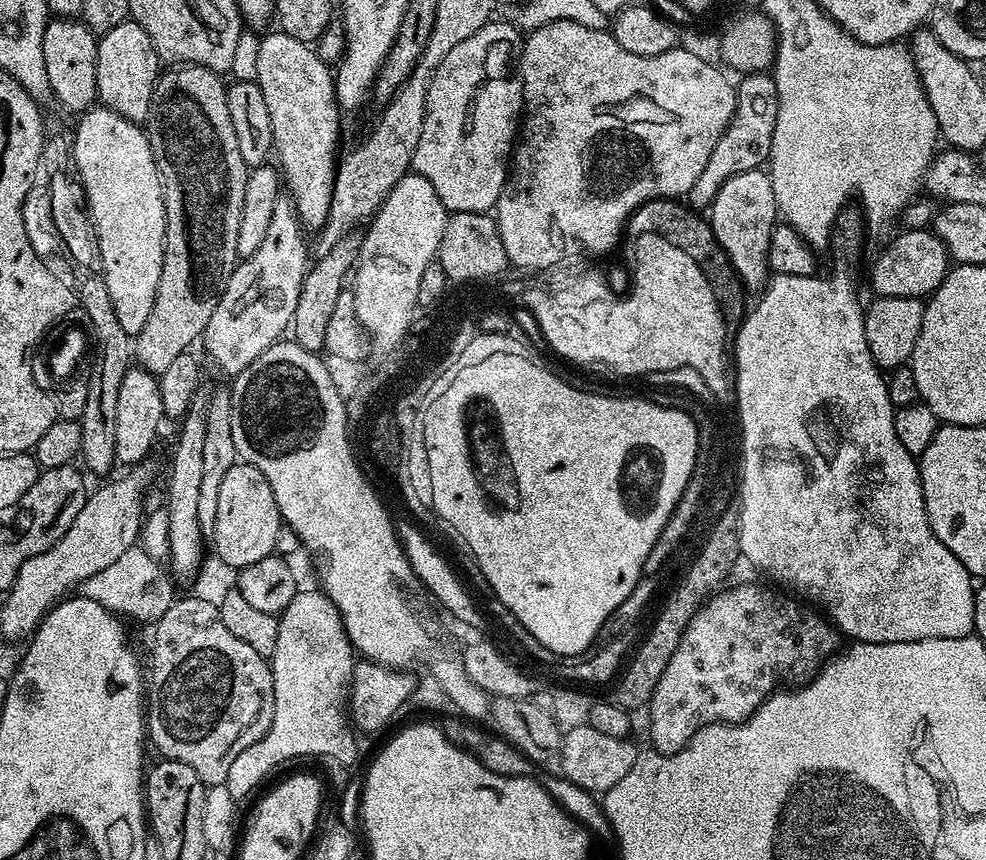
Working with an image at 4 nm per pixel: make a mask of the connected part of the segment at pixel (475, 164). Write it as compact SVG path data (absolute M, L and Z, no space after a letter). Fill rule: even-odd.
M490 22L486 26L482 26L482 30L478 30L478 34L470 34L470 38L464 39L463 42L458 42L458 46L454 46L454 50L450 50L450 54L446 54L446 58L442 58L442 62L436 67L436 72L432 76L432 81L428 83L426 114L422 122L422 138L418 138L418 150L414 150L411 171L417 176L426 178L426 182L430 182L430 186L434 186L434 190L438 193L438 198L442 198L442 206L450 214L453 212L491 213L502 194L502 186L508 181L510 157L514 141L518 135L518 121L521 119L524 107L524 95L522 94L522 82L520 81L518 67L520 49L522 47L522 32L521 29L516 27L515 23L496 23Z

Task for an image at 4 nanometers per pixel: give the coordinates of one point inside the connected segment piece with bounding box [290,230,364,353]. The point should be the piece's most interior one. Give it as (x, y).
(323, 281)

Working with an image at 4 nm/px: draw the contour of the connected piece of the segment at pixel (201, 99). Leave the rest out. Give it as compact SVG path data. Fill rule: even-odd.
M182 64L169 67L161 71L156 79L156 89L152 95L152 105L148 111L146 121L146 131L150 150L154 154L154 162L160 171L160 185L164 195L164 209L166 210L166 230L164 231L164 257L162 258L162 278L158 278L158 290L154 298L154 310L150 310L150 318L146 318L146 326L142 326L140 333L134 338L134 360L139 367L152 373L155 377L160 377L162 370L178 358L178 354L189 351L192 343L199 341L203 337L206 326L210 322L210 314L214 314L214 306L222 298L226 286L230 282L230 274L236 268L238 257L238 218L242 218L242 194L246 194L246 178L250 169L242 162L242 154L238 151L238 138L234 135L234 122L230 122L230 106L228 105L228 90L221 73L212 72L208 68L203 68L197 64Z

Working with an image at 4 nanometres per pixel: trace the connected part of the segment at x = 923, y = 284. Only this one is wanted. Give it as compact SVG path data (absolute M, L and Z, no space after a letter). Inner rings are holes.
M910 228L904 231L901 231L901 236L896 236L884 249L880 252L880 257L872 264L872 288L876 291L875 295L877 297L889 296L890 298L927 298L935 292L937 286L941 284L942 281L946 279L950 271L950 257L946 246L944 243L937 238L935 231L929 230L928 228Z

